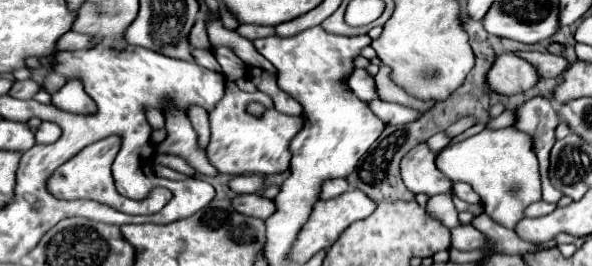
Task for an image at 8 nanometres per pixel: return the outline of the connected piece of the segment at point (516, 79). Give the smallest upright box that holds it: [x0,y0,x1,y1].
[487,53,539,95]

